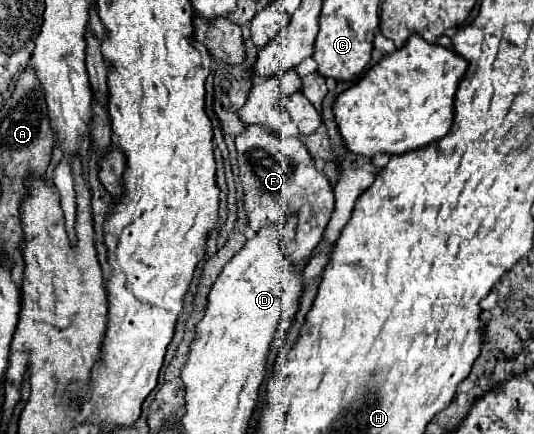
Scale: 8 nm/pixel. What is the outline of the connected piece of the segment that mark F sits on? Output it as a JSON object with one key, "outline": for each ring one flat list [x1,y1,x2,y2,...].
{"outline":[[250,125,236,137,240,181,244,187,244,205,252,231,270,223,282,223,286,213,300,213,296,241,282,243,282,251,290,261,306,261,324,235,334,211,334,193,322,171,316,169,306,145,298,137,270,133,262,125]]}

